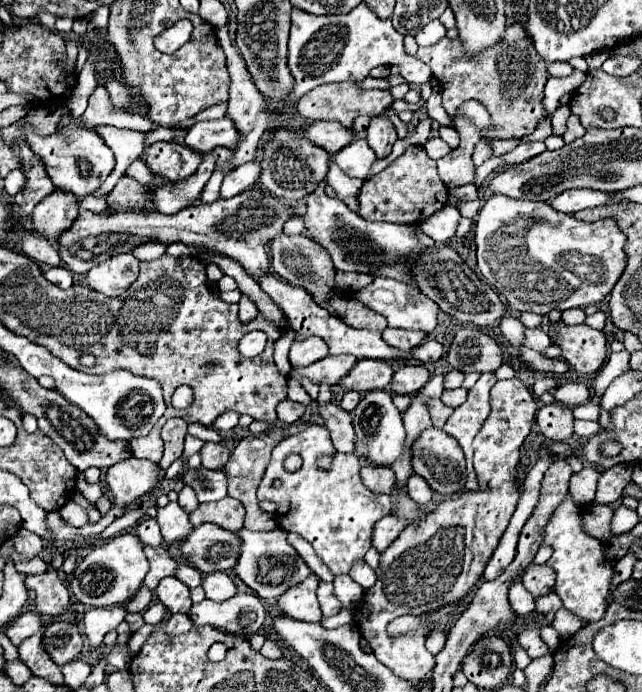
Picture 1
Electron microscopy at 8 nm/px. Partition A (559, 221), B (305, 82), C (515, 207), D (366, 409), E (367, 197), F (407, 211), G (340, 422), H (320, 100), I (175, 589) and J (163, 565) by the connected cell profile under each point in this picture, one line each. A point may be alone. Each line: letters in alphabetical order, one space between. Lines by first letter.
A C
B
D
E F
G
H
I
J

